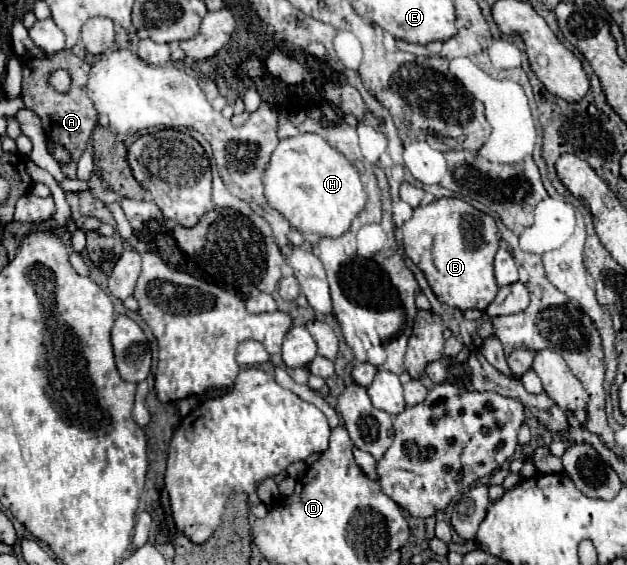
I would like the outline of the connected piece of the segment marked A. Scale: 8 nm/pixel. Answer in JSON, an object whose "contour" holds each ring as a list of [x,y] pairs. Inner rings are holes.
{"contour":[[[70,50],[56,52],[56,54],[50,54],[46,58],[22,56],[18,60],[22,66],[22,100],[24,100],[24,106],[34,110],[38,114],[38,118],[42,120],[44,132],[48,136],[48,146],[64,144],[64,148],[68,148],[68,154],[72,156],[72,160],[68,164],[62,164],[60,168],[66,174],[66,178],[74,180],[78,158],[86,150],[92,130],[98,126],[98,112],[86,96],[86,82],[88,82],[88,74],[90,74],[90,64],[86,60],[80,60],[78,56],[74,56]],[[58,68],[66,68],[72,74],[72,88],[68,94],[58,94],[48,84],[48,74],[52,70],[58,70]]]}

